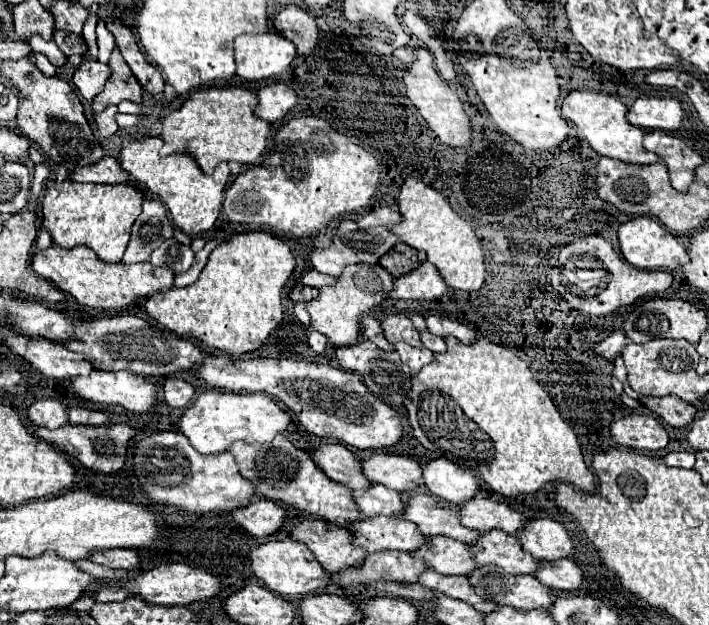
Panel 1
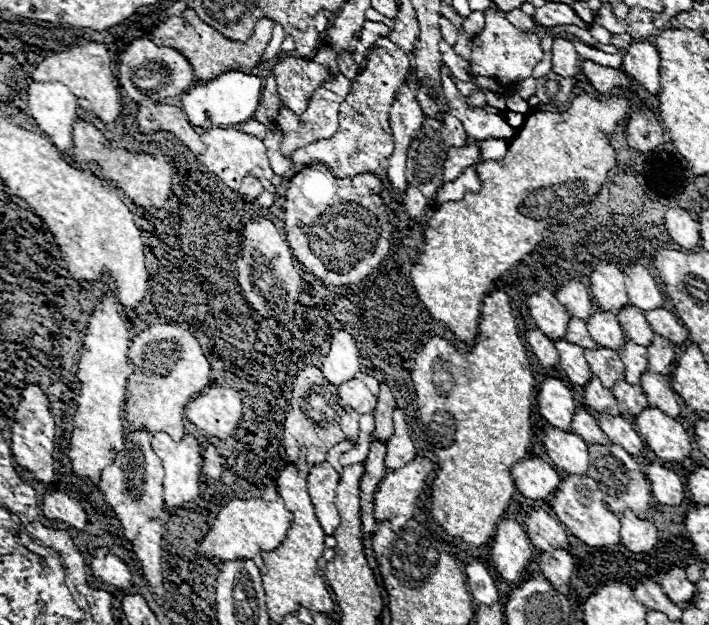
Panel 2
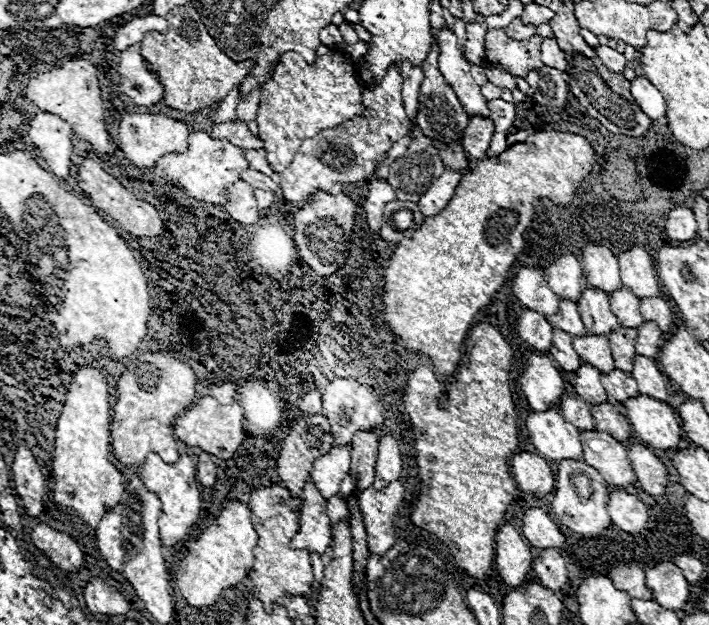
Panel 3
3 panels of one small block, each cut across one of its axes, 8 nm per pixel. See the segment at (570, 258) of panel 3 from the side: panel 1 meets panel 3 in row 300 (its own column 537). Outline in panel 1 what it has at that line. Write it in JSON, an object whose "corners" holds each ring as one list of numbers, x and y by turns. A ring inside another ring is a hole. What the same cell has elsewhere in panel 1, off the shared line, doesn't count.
{"corners":[[560,560,560,562,544,562,544,570,536,574,540,582,550,586,552,590,586,590,584,572,576,566,574,560]]}

